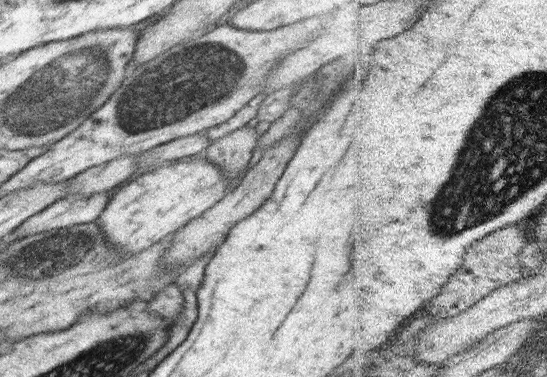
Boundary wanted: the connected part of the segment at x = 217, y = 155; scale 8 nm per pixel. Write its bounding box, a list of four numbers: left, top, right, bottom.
[204,126,260,183]

